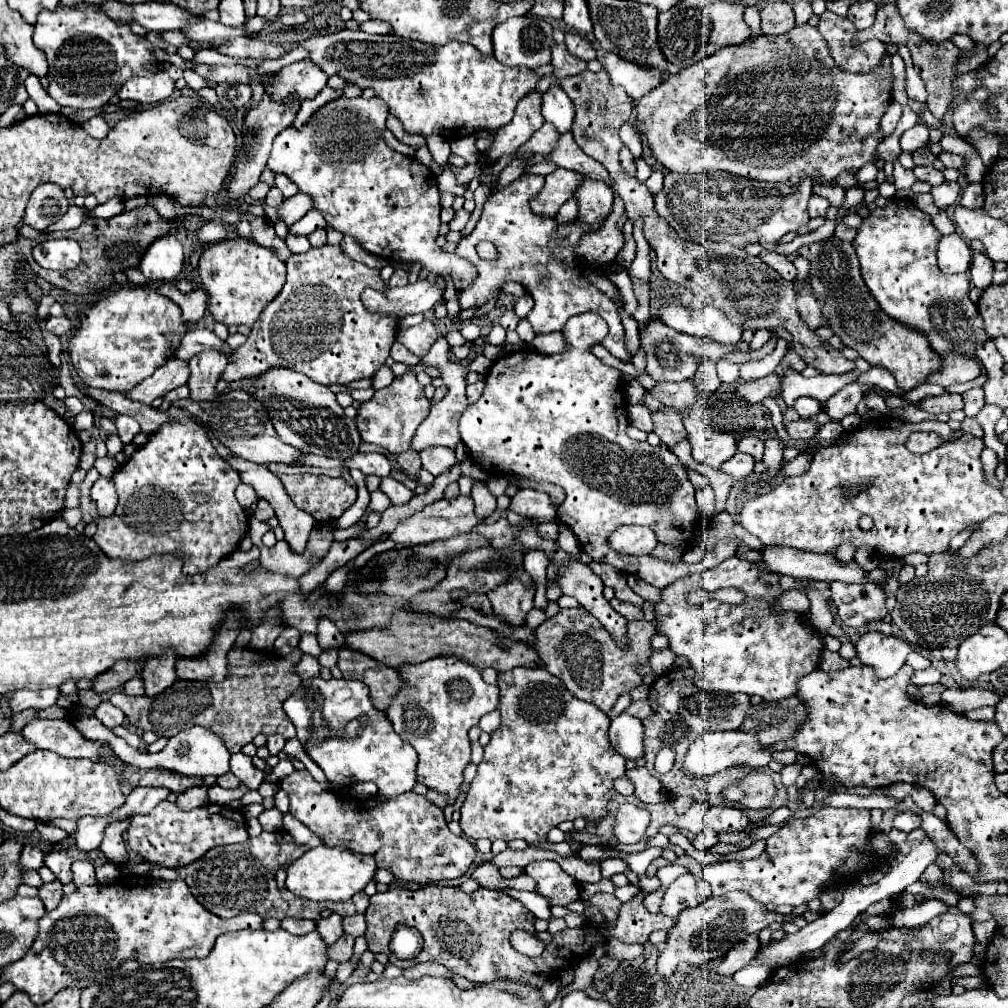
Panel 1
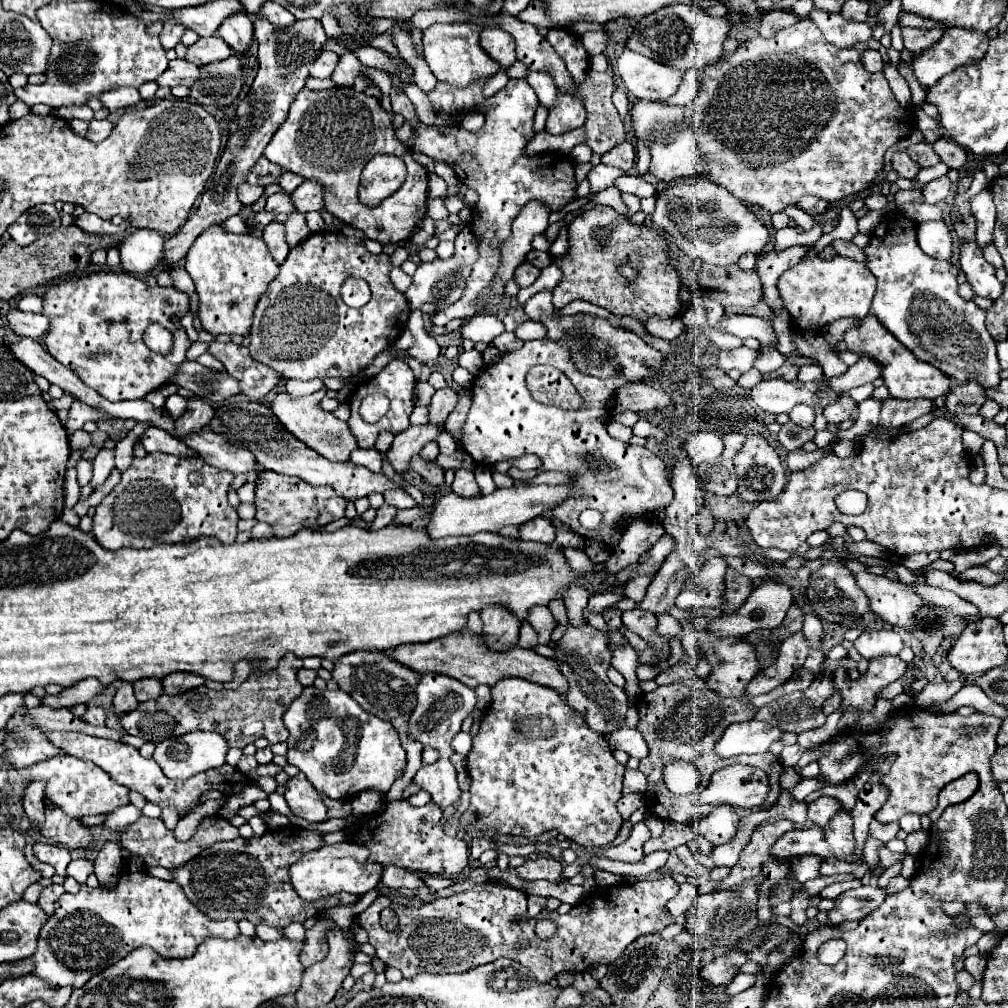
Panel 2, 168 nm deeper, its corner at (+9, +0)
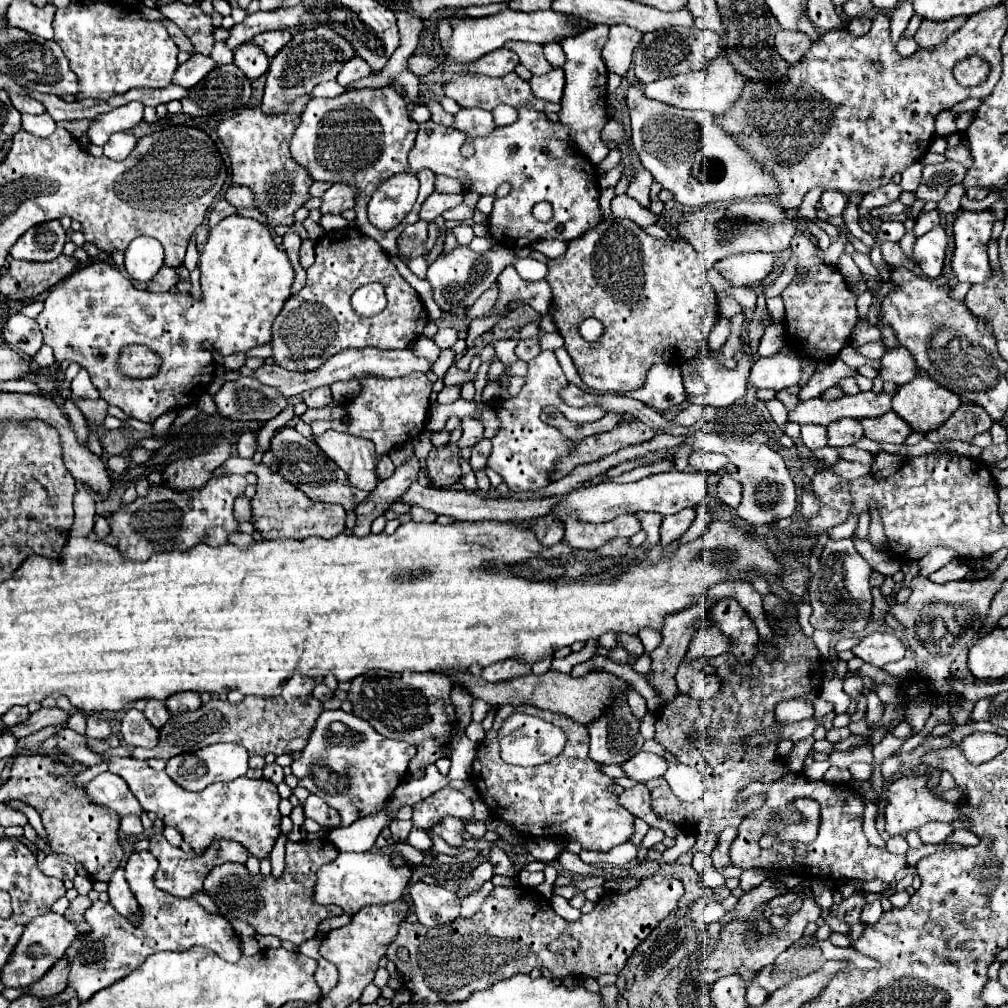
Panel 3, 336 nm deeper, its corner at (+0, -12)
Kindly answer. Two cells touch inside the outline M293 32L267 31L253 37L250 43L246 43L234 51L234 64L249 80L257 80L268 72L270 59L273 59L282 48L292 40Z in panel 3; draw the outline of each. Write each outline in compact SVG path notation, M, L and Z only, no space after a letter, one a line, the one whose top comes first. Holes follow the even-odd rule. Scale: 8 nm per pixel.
M290 29L261 32L260 35L253 37L250 43L253 43L254 47L261 48L266 56L273 59L292 40L292 35L293 32Z
M246 43L235 48L234 64L253 81L268 72L270 58L261 51L261 48L254 47L253 43Z

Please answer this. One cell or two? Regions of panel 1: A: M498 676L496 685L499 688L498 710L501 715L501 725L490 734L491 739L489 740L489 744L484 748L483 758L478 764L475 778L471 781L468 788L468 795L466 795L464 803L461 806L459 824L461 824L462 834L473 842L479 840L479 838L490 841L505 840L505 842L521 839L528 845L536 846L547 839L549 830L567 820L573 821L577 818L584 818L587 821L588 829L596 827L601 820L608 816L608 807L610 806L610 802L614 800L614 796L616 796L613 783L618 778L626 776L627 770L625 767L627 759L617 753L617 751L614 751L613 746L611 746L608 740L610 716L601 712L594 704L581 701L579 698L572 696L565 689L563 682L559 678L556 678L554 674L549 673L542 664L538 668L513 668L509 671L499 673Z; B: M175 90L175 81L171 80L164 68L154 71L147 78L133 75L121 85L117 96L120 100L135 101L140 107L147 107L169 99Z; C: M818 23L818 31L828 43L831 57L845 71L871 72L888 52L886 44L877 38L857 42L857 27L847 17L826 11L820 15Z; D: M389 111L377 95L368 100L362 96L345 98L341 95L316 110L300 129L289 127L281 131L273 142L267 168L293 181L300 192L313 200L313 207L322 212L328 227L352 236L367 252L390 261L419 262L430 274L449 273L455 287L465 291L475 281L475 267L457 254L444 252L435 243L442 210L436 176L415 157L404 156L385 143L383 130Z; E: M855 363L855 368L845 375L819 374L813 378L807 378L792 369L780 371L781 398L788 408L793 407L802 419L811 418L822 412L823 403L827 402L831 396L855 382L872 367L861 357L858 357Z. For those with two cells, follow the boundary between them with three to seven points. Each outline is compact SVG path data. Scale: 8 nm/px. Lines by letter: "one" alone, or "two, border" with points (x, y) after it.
A: one
B: one
C: one
D: one
E: two, border (822, 404), (813, 397), (801, 396), (793, 403), (793, 406)

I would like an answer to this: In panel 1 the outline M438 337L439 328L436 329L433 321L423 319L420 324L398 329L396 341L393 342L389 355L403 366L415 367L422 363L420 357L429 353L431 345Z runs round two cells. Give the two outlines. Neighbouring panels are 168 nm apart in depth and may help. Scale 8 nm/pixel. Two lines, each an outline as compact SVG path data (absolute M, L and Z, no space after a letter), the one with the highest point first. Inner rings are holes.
M423 319L420 324L398 329L396 342L403 344L411 353L422 357L429 353L431 345L436 342L438 337L439 328L436 329L433 321Z
M393 342L389 352L390 357L392 357L395 362L400 362L403 366L406 365L412 368L415 367L415 365L422 363L420 357L411 353L411 351L409 351L408 348L405 348L400 342Z

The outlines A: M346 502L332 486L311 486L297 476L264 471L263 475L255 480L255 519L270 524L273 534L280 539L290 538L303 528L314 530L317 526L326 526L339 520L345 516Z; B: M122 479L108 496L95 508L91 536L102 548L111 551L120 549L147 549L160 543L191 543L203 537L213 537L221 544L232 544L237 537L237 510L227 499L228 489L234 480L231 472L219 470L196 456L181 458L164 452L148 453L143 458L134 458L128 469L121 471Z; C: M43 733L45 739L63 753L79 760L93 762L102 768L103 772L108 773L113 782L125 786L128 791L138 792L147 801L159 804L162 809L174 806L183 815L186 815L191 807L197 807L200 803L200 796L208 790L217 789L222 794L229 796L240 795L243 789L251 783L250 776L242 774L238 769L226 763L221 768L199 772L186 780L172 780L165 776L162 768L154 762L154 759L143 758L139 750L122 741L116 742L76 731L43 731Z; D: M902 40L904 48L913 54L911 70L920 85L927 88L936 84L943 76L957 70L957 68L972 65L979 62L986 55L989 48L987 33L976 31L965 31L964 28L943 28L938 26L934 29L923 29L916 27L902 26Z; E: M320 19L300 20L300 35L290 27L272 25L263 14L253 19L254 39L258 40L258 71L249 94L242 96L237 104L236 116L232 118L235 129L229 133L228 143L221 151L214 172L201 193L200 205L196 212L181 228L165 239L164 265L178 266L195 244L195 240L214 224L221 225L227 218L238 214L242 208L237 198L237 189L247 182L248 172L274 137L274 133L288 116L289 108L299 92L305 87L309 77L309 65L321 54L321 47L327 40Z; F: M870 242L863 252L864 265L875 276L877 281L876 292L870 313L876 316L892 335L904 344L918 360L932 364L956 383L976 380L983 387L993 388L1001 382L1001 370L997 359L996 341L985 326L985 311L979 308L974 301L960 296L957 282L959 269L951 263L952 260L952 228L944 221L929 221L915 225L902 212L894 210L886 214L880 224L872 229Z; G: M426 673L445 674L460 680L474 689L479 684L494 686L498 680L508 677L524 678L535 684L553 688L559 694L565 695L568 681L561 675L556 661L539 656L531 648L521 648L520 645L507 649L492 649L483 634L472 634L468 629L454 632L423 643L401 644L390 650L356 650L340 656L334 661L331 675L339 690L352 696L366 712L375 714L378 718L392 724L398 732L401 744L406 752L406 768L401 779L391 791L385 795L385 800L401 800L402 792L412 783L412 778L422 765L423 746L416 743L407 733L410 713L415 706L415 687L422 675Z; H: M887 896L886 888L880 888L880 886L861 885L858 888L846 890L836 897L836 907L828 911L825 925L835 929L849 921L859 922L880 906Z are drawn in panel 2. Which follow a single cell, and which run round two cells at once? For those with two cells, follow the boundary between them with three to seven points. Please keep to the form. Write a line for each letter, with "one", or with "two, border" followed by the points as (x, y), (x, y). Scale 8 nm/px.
A: one
B: one
C: one
D: two, border (944, 28), (941, 37), (936, 43), (918, 56), (913, 57)
E: one
F: two, border (917, 225), (915, 236), (919, 247), (932, 258), (949, 261)
G: two, border (383, 653), (397, 663), (402, 663), (409, 667), (420, 677)
H: one

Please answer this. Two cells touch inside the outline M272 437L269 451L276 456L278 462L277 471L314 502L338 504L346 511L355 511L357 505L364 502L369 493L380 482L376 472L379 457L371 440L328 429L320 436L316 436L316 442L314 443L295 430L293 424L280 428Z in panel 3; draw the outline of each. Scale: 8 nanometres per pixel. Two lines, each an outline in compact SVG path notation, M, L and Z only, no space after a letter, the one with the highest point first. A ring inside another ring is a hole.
M293 424L280 428L272 437L269 451L276 456L278 462L277 471L288 482L291 482L291 484L304 492L309 499L314 502L338 504L346 511L355 511L357 505L364 502L369 496L368 492L351 486L345 472L331 458L328 458L316 443L295 430Z
M328 429L320 436L316 436L315 443L328 458L331 458L345 472L349 483L354 488L370 493L379 484L380 481L376 472L379 457L371 440L350 436L346 432L336 432L334 429Z

